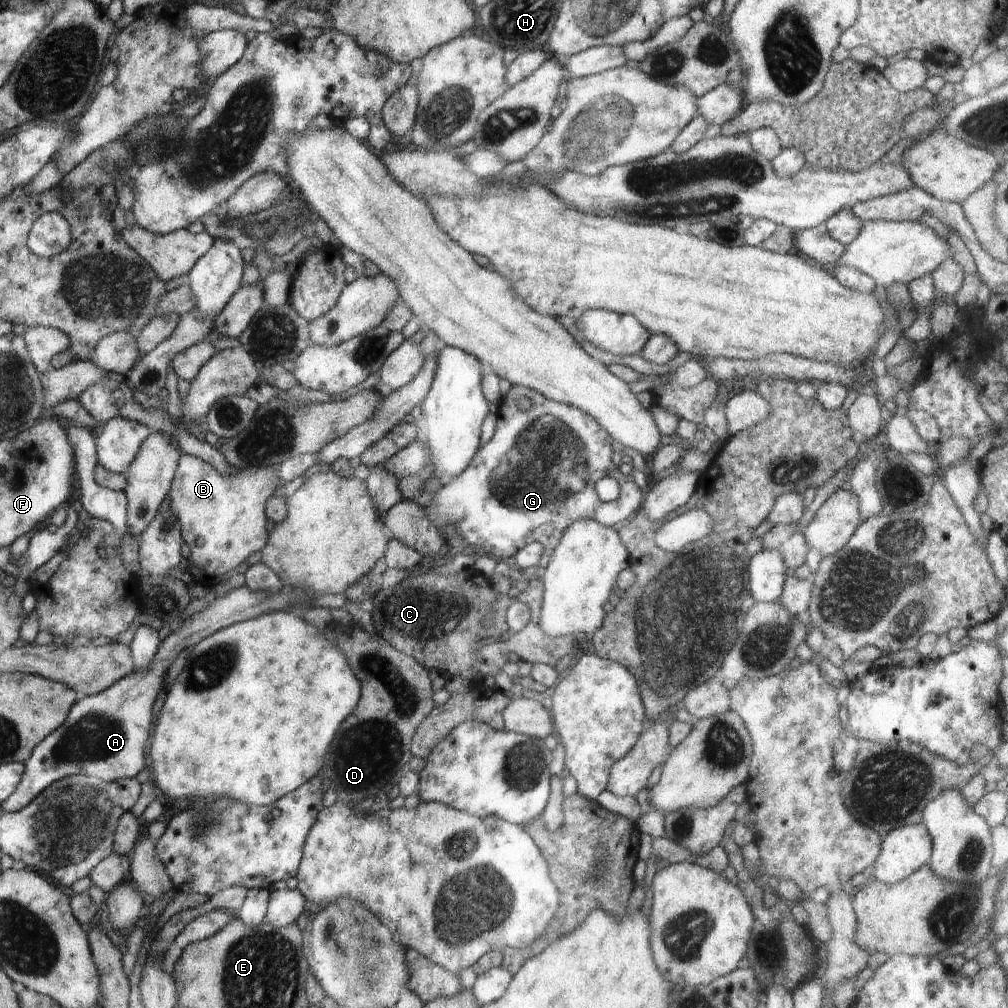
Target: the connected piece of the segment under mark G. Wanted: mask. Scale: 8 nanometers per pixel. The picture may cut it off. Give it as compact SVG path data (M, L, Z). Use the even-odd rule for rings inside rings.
M520 385L511 386L497 406L500 406L500 412L510 412L510 422L502 416L497 418L492 440L476 451L463 473L446 479L444 486L434 494L432 504L424 508L446 539L449 538L447 526L456 525L470 544L480 546L488 555L504 561L532 541L540 542L546 552L551 552L567 526L577 520L592 519L604 526L617 528L641 508L645 494L626 468L612 465L615 443L595 418L575 406L546 398ZM520 398L530 399L528 410L518 409ZM604 476L614 477L619 482L620 493L613 501L601 501L594 489L596 482Z

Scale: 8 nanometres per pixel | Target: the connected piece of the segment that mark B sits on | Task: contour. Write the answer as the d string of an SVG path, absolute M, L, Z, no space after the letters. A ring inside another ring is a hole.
M181 454L167 496L170 498L169 509L178 519L183 542L190 548L187 570L192 574L193 581L205 587L218 584L222 582L224 575L234 572L249 555L257 550L261 551L266 546L269 537L269 532L266 531L266 501L272 495L281 494L282 486L283 482L275 468L252 467L241 469L239 473L223 475L201 458Z

